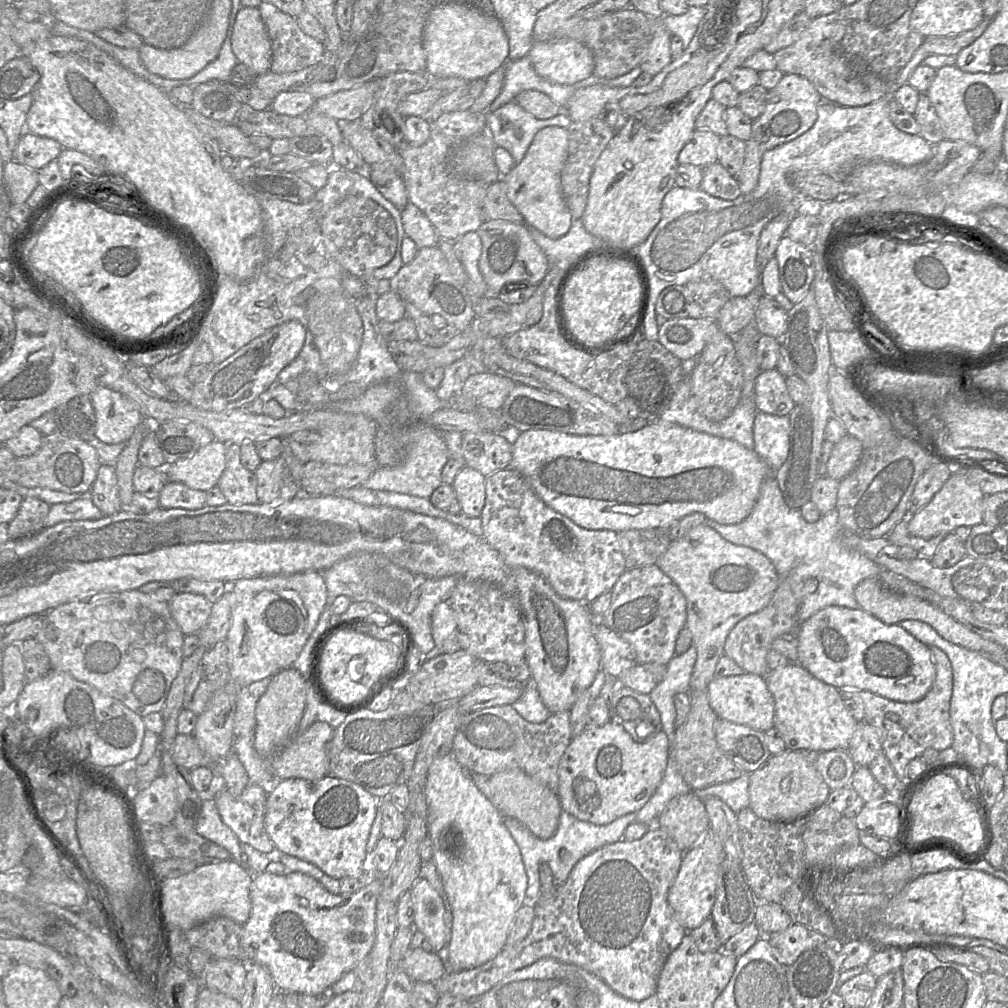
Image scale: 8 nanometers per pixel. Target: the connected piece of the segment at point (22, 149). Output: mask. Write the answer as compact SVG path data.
M25 130L15 147L14 160L34 171L39 171L57 159L62 150L62 146L56 140Z

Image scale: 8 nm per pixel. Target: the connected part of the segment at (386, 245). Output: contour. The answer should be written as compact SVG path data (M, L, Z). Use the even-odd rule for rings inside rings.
M361 195L348 196L331 209L321 222L321 234L327 251L344 271L364 282L396 253L397 228L393 217L375 201Z

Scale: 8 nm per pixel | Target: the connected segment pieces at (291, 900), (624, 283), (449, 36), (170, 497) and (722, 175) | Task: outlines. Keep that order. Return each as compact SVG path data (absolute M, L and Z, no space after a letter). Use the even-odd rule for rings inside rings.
M263 872L253 878L250 886L251 914L246 923L242 925L240 933L243 961L264 966L270 972L277 991L282 993L294 992L296 994L315 995L328 987L332 987L346 972L353 970L360 961L367 959L372 949L376 933L376 907L381 888L381 878L377 877L355 893L332 894L315 878L301 872L287 872L284 875Z
M592 258L571 277L565 288L564 311L568 330L586 345L616 341L641 307L642 293L637 273L623 260Z
M457 2L433 7L423 30L426 72L434 77L461 77L468 81L486 79L504 66L509 56L509 41L500 19L479 8Z
M168 481L158 496L162 508L197 510L206 506L206 491L195 490L180 482Z
M718 161L703 168L700 189L724 200L735 200L742 194L738 180Z

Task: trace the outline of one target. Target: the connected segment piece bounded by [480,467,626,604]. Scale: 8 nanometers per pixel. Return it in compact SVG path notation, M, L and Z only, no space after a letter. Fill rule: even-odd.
M507 467L486 477L486 499L481 516L483 538L511 567L524 567L546 579L555 592L567 599L592 603L601 594L612 592L615 583L626 571L626 562L619 542L619 533L612 530L589 530L549 507L533 491L525 478Z

